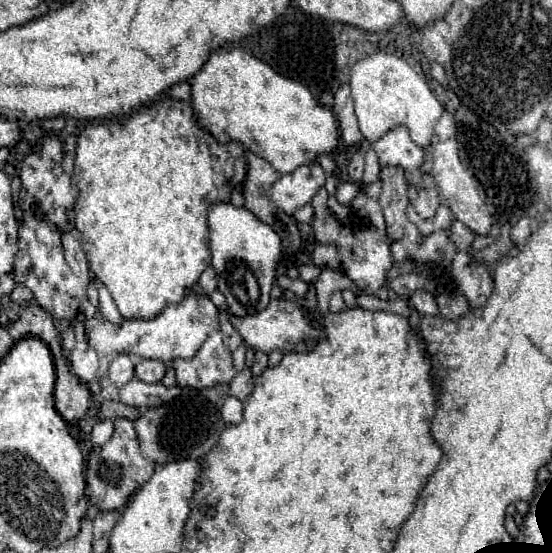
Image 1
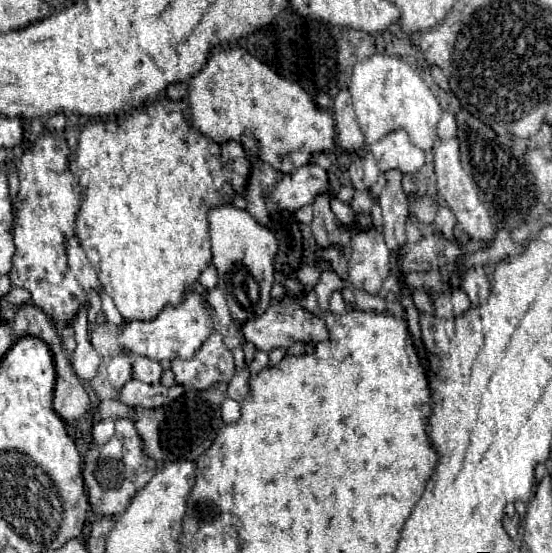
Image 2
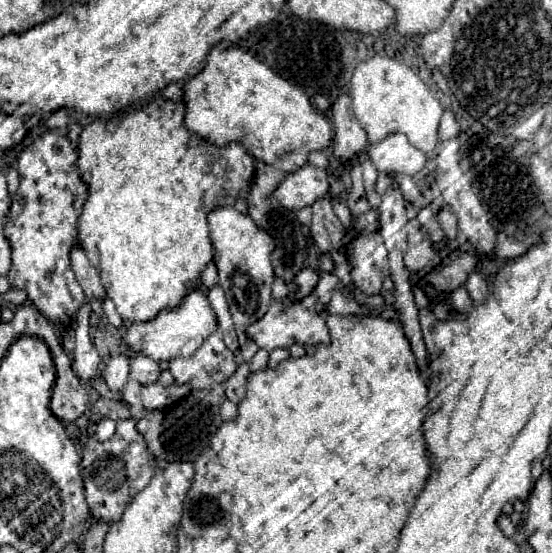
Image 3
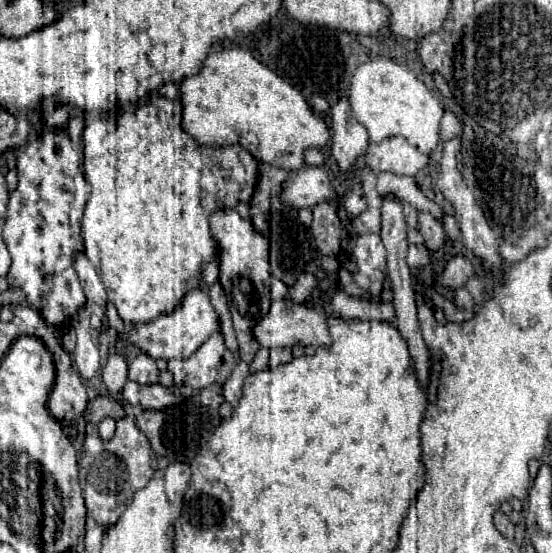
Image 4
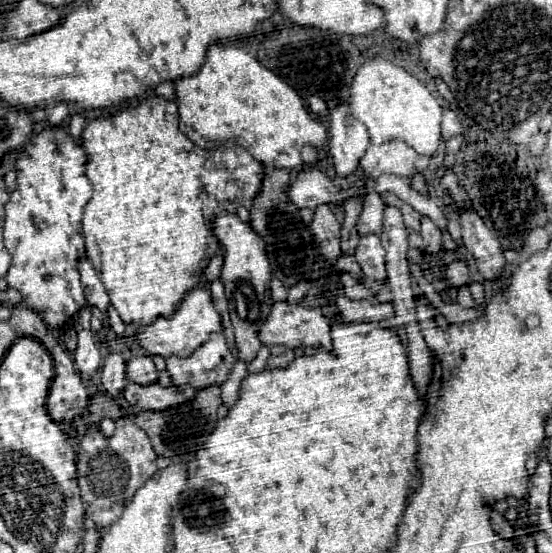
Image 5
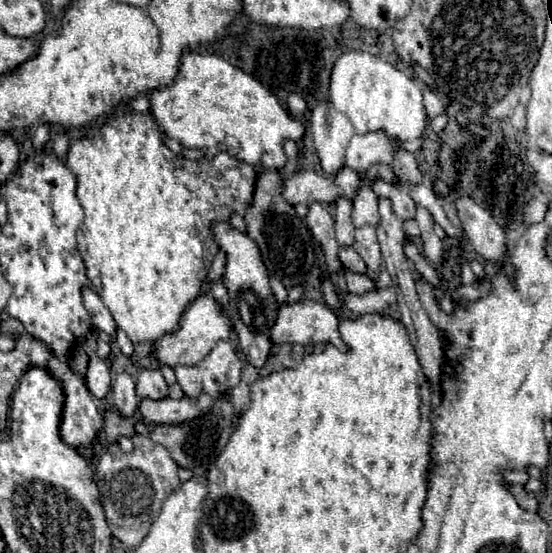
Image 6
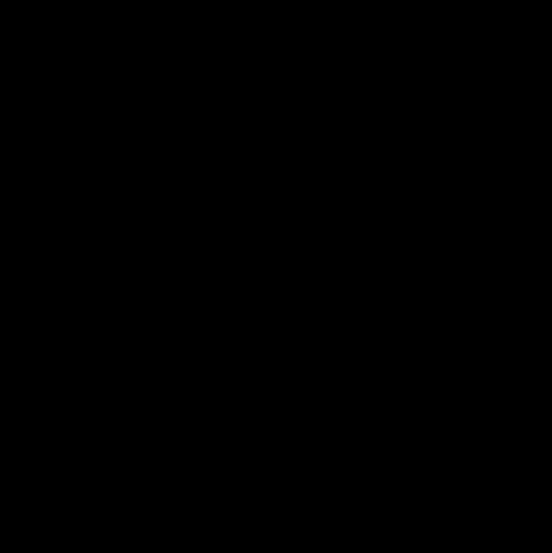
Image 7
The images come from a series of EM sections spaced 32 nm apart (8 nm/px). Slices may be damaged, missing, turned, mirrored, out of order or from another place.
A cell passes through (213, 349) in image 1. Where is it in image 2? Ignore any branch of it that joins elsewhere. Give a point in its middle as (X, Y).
(214, 363)

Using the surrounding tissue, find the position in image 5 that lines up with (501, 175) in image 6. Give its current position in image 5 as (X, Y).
(511, 202)

